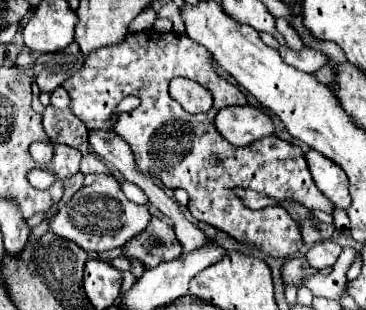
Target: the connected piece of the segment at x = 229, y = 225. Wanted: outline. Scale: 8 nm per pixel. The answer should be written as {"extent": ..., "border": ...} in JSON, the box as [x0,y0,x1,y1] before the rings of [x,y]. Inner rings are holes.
{"extent":[62,29,334,257],"border":[[[156,29],[128,33],[124,41],[92,51],[84,69],[76,73],[76,77],[64,81],[62,87],[70,95],[72,113],[86,127],[114,131],[130,145],[136,167],[142,173],[158,177],[164,187],[184,189],[188,193],[188,211],[196,221],[204,221],[240,243],[254,243],[270,257],[294,257],[302,247],[300,229],[280,205],[260,211],[248,209],[242,199],[234,195],[234,185],[268,193],[268,197],[274,199],[292,199],[308,209],[334,211],[332,201],[314,185],[300,147],[271,135],[258,140],[257,149],[240,149],[220,137],[214,127],[216,109],[244,105],[246,97],[238,87],[212,71],[212,55],[186,35],[172,31],[158,33]],[[174,77],[186,77],[204,85],[214,97],[212,109],[208,113],[186,113],[168,93],[168,83]],[[128,95],[138,97],[140,105],[134,111],[120,113],[112,123],[114,109]]]}

